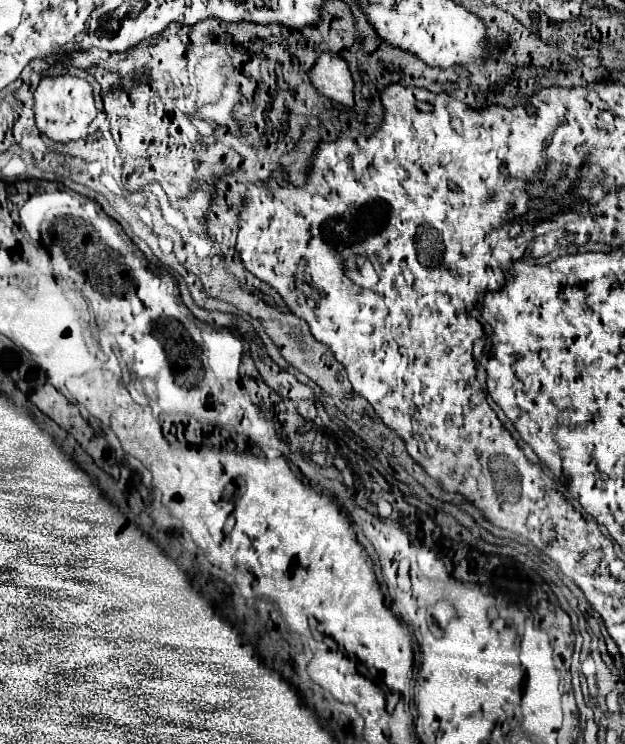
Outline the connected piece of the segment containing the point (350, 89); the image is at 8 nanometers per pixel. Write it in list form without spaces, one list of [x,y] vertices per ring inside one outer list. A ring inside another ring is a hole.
[[[322,52],[322,56],[318,56],[314,66],[308,70],[308,76],[322,96],[354,108],[354,80],[342,54]]]

